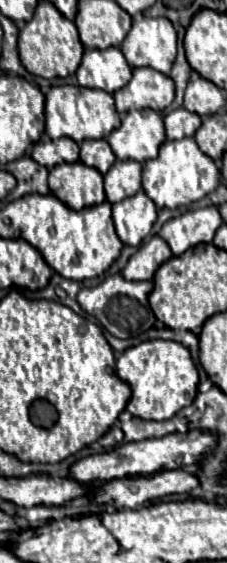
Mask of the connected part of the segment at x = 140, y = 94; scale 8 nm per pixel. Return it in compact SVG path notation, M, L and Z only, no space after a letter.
M151 67L133 69L133 79L123 89L113 93L115 107L119 113L127 113L131 109L163 111L171 105L173 97L173 79Z

